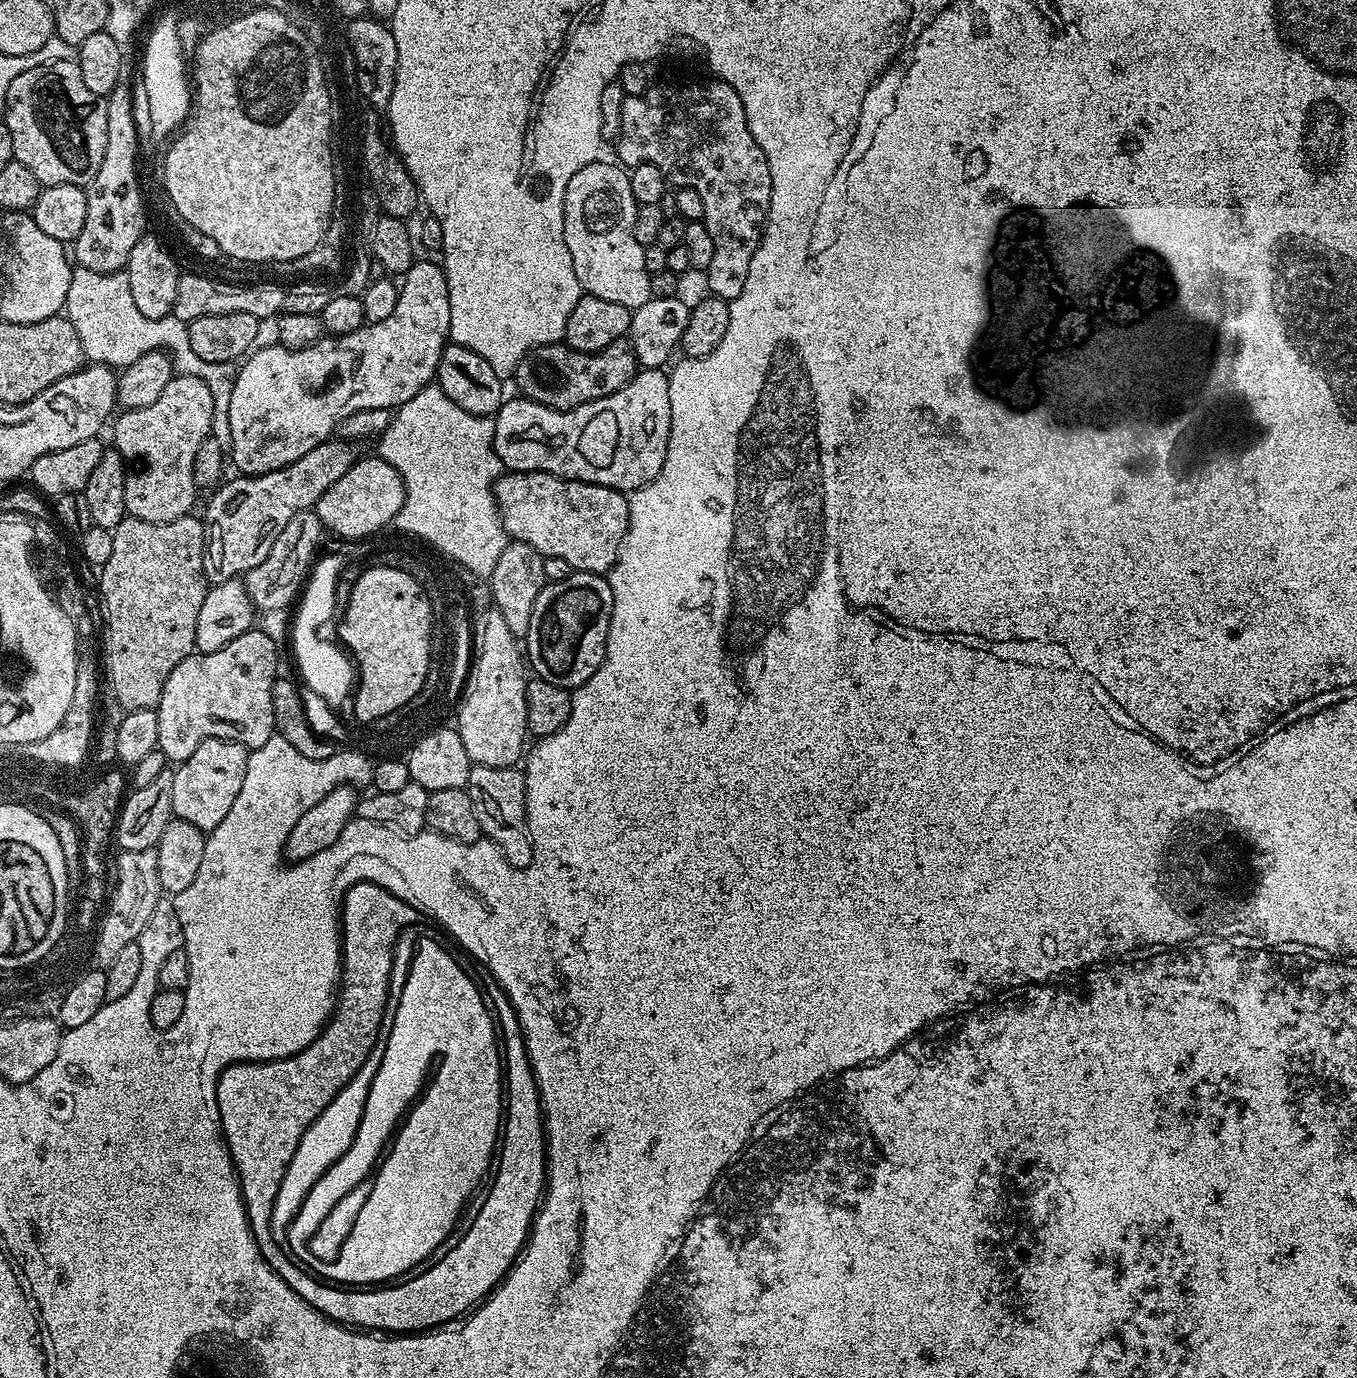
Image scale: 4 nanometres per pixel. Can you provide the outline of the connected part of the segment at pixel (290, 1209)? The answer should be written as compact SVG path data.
M392 1032L384 1036L384 1052L380 1052L380 1060L376 1060L376 1072L368 1076L368 1084L364 1084L364 1072L360 1072L360 1076L356 1076L356 1084L352 1084L352 1088L348 1088L340 1100L334 1097L336 1104L332 1104L332 1108L324 1112L324 1120L320 1120L320 1124L308 1132L308 1140L304 1140L304 1144L298 1142L300 1156L294 1162L300 1162L304 1178L282 1178L284 1192L278 1190L278 1194L282 1194L282 1218L298 1218L298 1213L304 1212L304 1204L308 1204L308 1196L316 1192L316 1184L320 1184L320 1180L324 1180L324 1176L328 1176L328 1172L332 1172L332 1168L344 1160L344 1156L358 1147L360 1132L364 1129L364 1116L368 1116L368 1104L372 1101L372 1088L376 1088L376 1076L380 1076L380 1068L384 1068L384 1056L388 1056L388 1044L392 1044Z

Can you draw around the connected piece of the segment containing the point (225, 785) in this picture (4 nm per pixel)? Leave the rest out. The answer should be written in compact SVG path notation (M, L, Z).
M204 740L174 771L172 814L175 819L190 822L206 834L214 831L218 822L230 814L238 790L242 790L242 778L246 778L246 762L249 749L232 740Z

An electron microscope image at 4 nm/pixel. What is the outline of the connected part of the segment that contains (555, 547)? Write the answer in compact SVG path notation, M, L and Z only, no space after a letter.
M508 472L497 480L494 491L500 522L511 539L534 546L534 550L545 557L562 558L578 572L607 574L616 565L620 547L628 533L628 496L625 493L581 480L563 480L549 472Z

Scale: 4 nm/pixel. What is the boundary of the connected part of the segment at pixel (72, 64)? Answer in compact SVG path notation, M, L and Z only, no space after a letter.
M56 60L52 64L34 66L18 74L18 78L10 82L10 90L6 94L6 106L2 109L2 123L10 130L10 138L14 138L15 159L22 162L22 166L28 167L42 186L91 184L106 154L107 105L105 97L93 94L87 88L86 82L82 82L82 70L75 60Z

